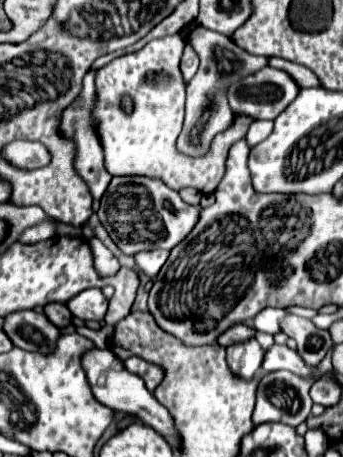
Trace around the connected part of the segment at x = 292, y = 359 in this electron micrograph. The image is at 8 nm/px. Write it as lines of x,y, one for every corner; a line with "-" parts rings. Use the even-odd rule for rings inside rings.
272,344
266,354
264,354
264,362
262,362
264,372
276,372
276,370
290,370
298,376
310,376
312,374
312,366
308,366
296,350
288,348
286,344

